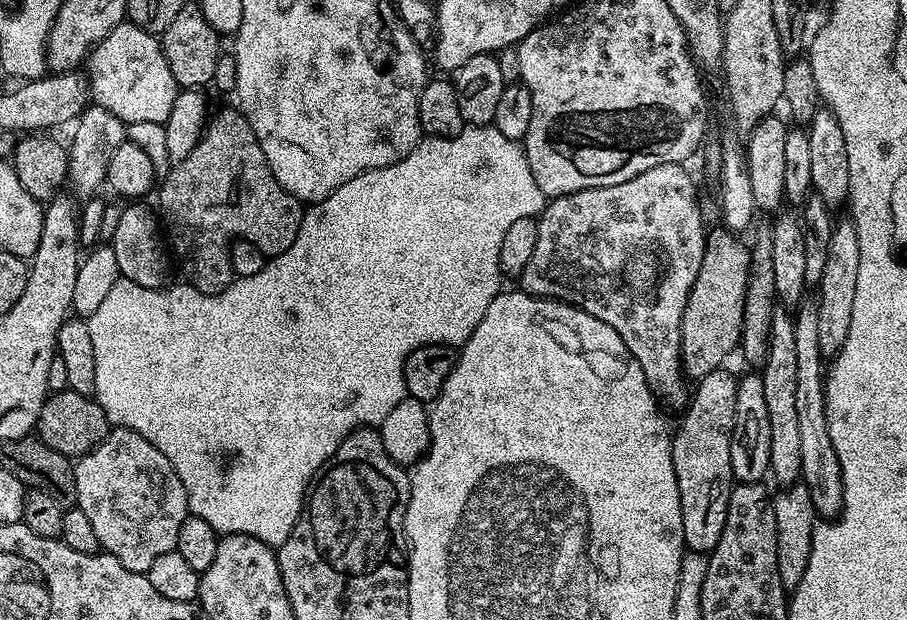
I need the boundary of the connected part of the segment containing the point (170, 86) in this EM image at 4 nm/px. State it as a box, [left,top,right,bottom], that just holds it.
[86,22,178,126]

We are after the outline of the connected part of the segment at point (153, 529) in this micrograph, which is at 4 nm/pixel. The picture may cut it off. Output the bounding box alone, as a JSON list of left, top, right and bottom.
[74,427,190,574]

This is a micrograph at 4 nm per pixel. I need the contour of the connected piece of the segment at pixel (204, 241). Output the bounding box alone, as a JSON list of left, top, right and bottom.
[158,107,302,296]

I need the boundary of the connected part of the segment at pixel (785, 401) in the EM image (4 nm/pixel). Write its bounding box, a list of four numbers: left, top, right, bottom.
[762,310,802,486]

